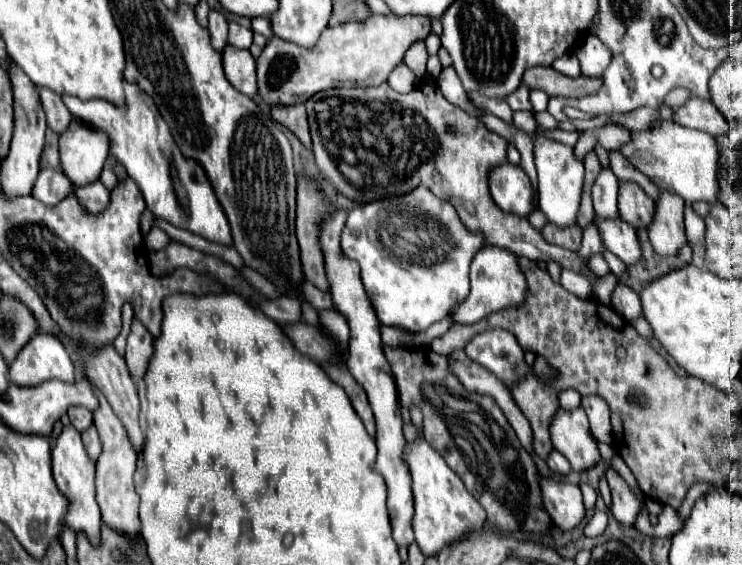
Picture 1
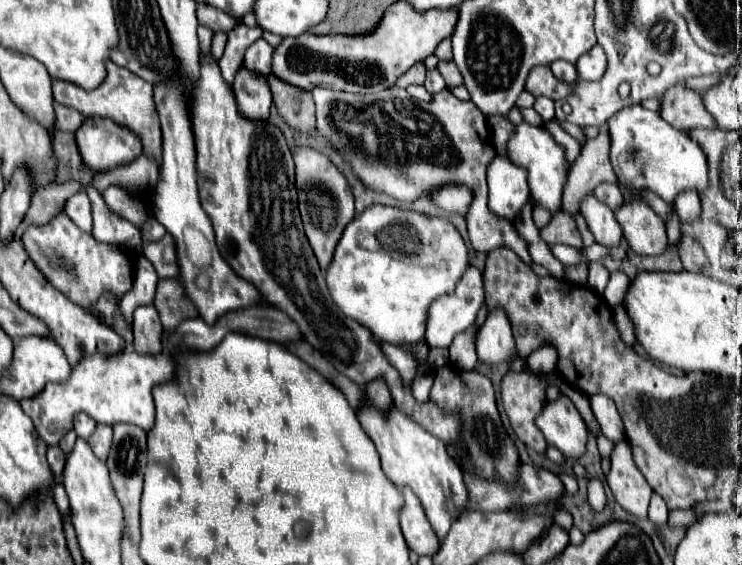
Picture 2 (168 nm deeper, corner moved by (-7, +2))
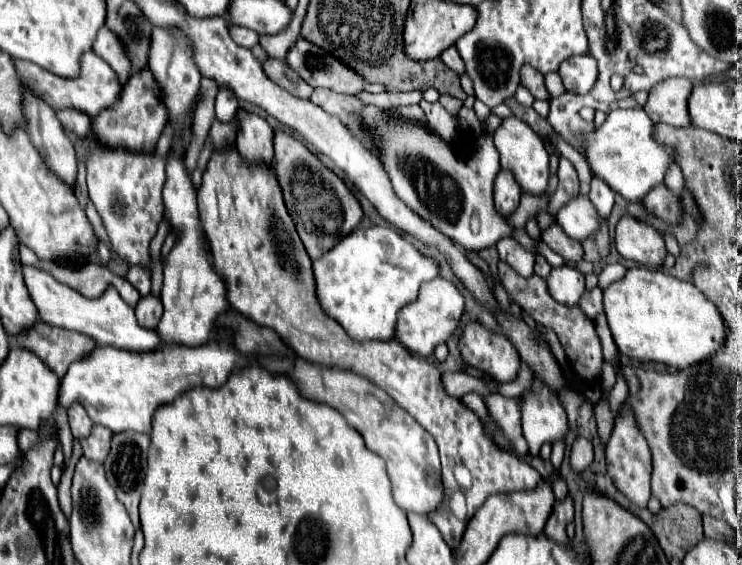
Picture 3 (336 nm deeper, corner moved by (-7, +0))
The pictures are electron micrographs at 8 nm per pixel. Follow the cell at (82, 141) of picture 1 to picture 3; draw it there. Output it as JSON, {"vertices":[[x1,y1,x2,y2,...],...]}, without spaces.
{"vertices":[[149,66,147,70,141,70,139,74,131,74,127,84,123,86,117,102,105,110,101,110,93,118,93,134,99,138,101,144,107,144,109,148,127,148,131,152,143,150,153,152,155,144,167,124,167,108,163,106,163,90,155,82]]}

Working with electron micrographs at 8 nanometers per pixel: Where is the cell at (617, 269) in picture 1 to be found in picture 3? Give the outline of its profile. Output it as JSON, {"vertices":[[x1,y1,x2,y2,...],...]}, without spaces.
{"vertices":[[541,239,537,240,537,249,552,267,559,267,565,264,565,260,557,253,553,252]]}

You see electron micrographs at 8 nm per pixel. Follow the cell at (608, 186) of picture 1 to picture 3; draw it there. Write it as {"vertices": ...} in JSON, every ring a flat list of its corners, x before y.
{"vertices":[[593,178,593,180,591,180,589,200,593,202,593,206,595,206,597,214,601,214,601,218,607,218,607,216,611,214,613,196,615,196,615,192,613,192,605,182,601,182,599,178]]}

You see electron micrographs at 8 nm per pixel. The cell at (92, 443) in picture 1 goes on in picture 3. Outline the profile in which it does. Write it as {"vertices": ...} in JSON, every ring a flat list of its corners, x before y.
{"vertices":[[95,424,91,434,87,438,81,438,81,448,83,448,83,456,91,458,95,462,103,462,109,454,109,444,111,444,111,436,113,432,107,430,105,426]]}

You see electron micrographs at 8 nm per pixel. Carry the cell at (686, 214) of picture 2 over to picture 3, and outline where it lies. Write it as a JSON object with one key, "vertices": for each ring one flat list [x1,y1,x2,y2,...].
{"vertices":[[671,164,669,168,667,168,667,174,665,174,665,186,673,192,673,194,677,194,677,196,681,196,681,188,683,188,683,176,681,176,681,168,677,166,677,164]]}

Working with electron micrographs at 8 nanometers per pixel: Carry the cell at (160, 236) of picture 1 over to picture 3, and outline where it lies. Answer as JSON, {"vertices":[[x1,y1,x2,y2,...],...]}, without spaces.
{"vertices":[[133,268,133,270,127,272,125,278,133,284,133,288,135,288,141,296,147,296,147,294,151,292,151,280,149,280,149,274,147,274,145,270]]}

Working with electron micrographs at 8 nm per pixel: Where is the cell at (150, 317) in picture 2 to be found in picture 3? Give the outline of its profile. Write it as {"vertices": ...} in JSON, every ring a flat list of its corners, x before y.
{"vertices":[[153,294,141,298,135,306,135,316,137,316,137,322,139,326,145,326,145,328,155,328,159,324,159,318,163,314,163,306,161,306,161,300]]}

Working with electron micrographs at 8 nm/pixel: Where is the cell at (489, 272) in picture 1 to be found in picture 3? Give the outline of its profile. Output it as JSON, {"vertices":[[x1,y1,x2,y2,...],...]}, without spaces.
{"vertices":[[433,278,431,282,425,282,421,286,419,298,415,302,399,310,399,322,395,326,395,340,419,356,431,356,437,344,447,342,447,338,451,338,453,330,457,328,457,322,461,320,463,308,465,308,465,300,459,288,445,278]]}

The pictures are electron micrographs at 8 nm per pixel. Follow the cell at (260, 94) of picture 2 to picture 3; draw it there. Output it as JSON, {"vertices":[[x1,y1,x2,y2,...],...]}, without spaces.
{"vertices":[[247,110,237,112,239,134,237,150,247,164,273,162,273,128,257,114]]}

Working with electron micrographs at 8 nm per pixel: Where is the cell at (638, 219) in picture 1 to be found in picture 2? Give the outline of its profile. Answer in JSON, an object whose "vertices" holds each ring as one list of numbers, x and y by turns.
{"vertices":[[619,206,615,216,625,232,625,240,635,252,655,256,667,248,665,224,651,206]]}

